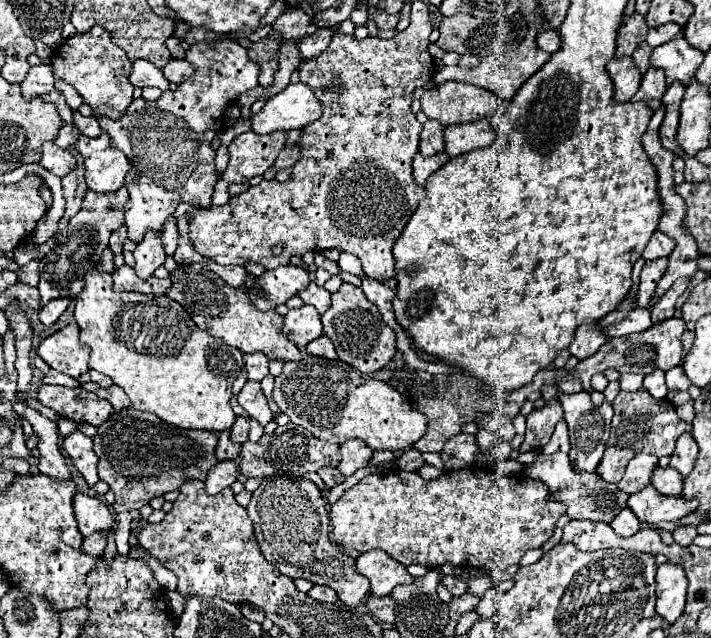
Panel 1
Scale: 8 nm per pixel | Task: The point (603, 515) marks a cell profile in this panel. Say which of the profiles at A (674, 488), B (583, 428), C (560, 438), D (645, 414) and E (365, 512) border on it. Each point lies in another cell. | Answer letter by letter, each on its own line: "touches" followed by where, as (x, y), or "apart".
A: apart
B: touches (575, 467)
C: touches (554, 453)
D: touches (605, 479)
E: touches (548, 492)

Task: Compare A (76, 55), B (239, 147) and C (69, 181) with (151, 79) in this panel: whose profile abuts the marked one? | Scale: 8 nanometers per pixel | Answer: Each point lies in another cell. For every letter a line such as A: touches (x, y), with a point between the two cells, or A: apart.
A: touches (128, 76)
B: apart
C: apart

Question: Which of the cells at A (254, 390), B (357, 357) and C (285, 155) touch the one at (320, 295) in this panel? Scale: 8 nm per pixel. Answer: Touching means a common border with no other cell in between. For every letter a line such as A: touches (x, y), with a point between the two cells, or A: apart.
A: apart
B: touches (329, 305)
C: apart

